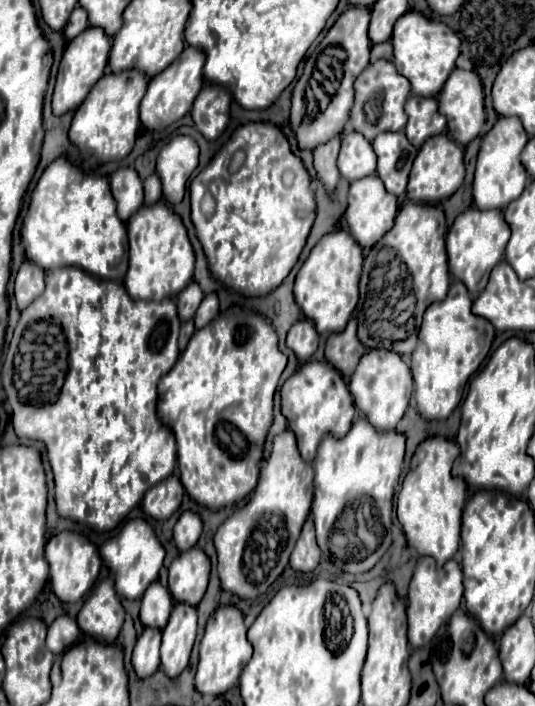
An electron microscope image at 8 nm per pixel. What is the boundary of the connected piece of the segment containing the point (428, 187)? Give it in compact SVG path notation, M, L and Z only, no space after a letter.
M436 134L428 138L418 150L418 156L414 158L414 164L412 164L406 194L412 202L418 202L418 204L438 204L458 190L458 186L464 182L464 174L466 174L464 148L448 134Z

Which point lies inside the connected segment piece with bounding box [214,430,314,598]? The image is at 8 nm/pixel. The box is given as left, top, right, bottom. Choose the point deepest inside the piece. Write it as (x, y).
(252, 545)

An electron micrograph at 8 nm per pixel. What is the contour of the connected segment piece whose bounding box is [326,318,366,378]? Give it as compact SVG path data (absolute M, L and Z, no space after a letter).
M350 318L342 332L330 334L326 340L326 360L336 366L344 378L352 376L352 370L364 352L366 348L356 338L356 318Z

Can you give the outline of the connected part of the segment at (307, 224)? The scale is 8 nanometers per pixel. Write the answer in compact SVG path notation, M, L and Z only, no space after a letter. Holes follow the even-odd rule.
M248 122L232 132L230 140L216 152L210 164L190 182L190 206L192 222L212 276L244 296L264 296L282 284L296 264L316 216L316 198L310 174L302 160L290 150L282 130L270 122ZM238 150L246 152L246 160L236 172L230 172L232 156Z

